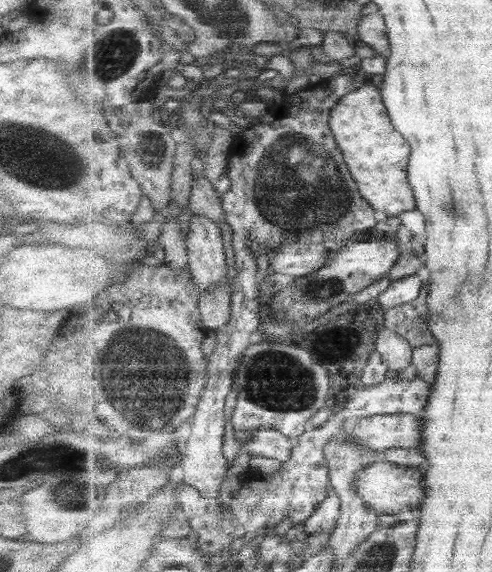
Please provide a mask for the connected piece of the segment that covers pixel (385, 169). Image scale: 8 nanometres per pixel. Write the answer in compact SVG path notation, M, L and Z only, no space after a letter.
M367 84L344 97L331 117L331 128L348 157L348 167L360 191L382 217L399 217L401 213L418 208L415 189L408 179L412 147L392 123L382 90L377 85Z

